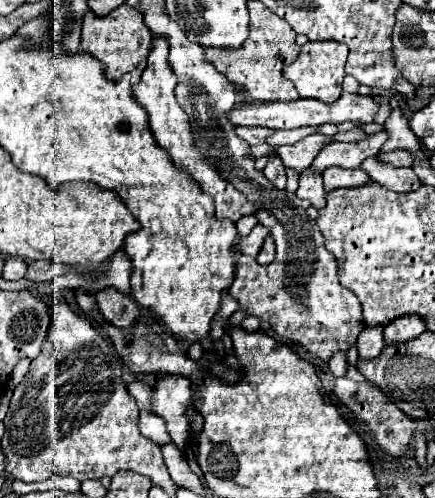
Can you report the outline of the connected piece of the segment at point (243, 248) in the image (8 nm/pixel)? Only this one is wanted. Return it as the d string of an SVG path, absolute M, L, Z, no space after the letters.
M261 223L253 227L253 231L247 235L247 237L239 237L239 243L235 247L237 253L243 253L243 255L249 255L249 257L257 257L259 253L259 247L263 245L263 239L269 235L267 227L263 227Z

